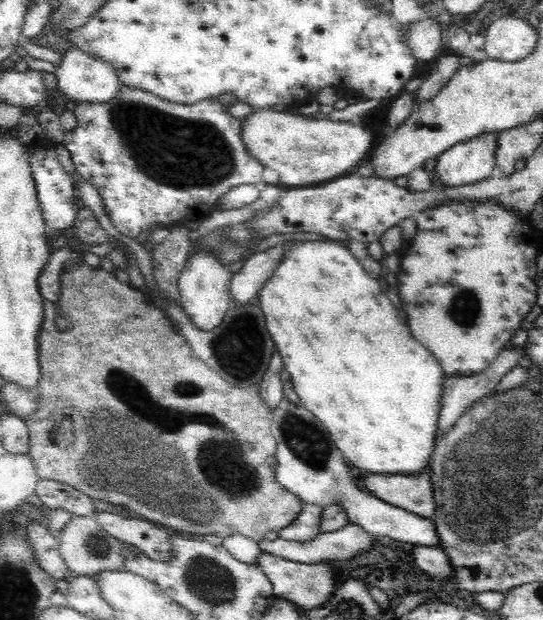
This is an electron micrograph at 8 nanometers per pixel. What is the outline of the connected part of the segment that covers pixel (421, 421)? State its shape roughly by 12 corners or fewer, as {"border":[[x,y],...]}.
{"border":[[338,240],[255,303],[351,465],[419,475],[446,379]]}

